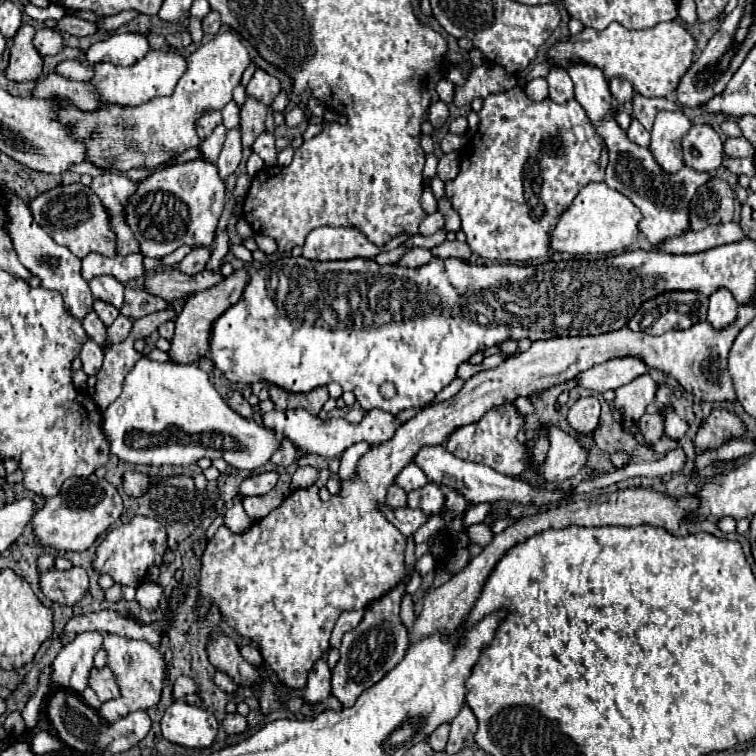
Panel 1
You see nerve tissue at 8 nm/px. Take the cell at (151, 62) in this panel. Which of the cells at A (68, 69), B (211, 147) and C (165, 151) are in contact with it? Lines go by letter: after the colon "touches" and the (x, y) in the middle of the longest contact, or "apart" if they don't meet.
A: touches (92, 73)
B: apart
C: touches (154, 97)

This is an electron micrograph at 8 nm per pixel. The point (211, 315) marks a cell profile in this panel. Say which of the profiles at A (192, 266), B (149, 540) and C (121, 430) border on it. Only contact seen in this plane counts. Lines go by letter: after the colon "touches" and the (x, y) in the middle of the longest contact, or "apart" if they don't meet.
A: apart
B: apart
C: touches (183, 364)

